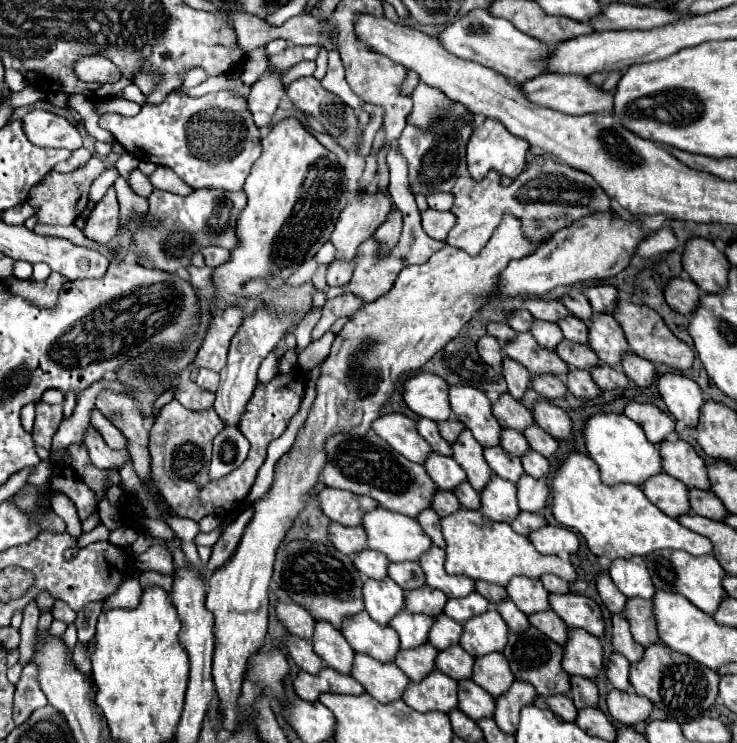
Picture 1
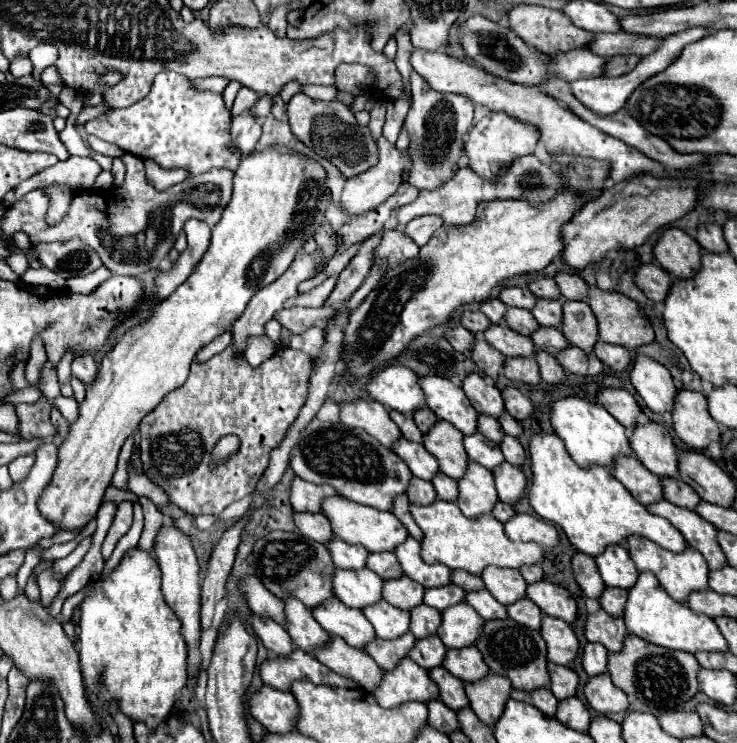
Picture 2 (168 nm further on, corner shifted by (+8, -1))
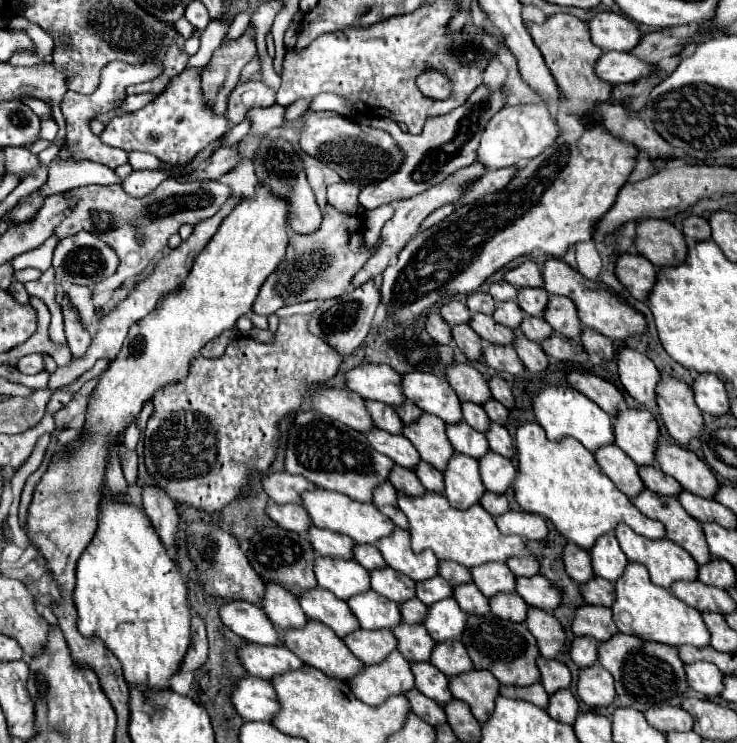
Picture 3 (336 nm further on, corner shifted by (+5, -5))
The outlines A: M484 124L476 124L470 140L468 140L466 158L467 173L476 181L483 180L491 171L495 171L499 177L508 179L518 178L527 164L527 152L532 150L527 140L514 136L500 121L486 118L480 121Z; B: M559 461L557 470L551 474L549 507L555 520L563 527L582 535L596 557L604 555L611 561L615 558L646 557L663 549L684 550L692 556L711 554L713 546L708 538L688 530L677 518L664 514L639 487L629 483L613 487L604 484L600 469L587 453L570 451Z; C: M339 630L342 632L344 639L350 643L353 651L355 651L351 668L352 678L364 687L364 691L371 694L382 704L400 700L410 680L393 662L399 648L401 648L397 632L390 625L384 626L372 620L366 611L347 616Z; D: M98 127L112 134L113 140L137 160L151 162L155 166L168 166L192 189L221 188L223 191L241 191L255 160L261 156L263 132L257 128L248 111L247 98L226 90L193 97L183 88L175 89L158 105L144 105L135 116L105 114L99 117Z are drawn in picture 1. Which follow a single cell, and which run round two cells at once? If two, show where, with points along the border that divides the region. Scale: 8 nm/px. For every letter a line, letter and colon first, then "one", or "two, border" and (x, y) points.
A: one
B: one
C: two, border (355, 653), (360, 652), (370, 655), (381, 662), (392, 661)
D: one

